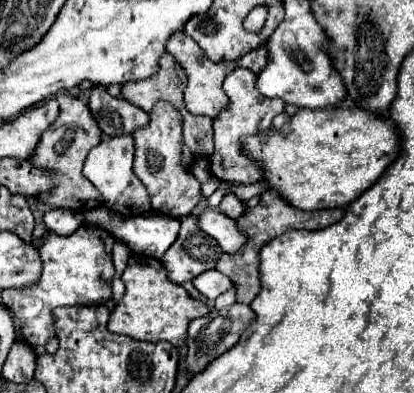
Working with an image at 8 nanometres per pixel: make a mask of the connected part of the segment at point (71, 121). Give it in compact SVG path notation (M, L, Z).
M66 93L58 95L56 99L60 103L60 115L54 121L52 129L42 135L36 153L30 157L30 161L34 165L40 165L42 169L52 169L56 173L56 177L54 177L54 191L50 195L40 197L40 201L44 201L50 207L58 207L58 209L88 211L88 209L94 209L96 205L100 205L100 201L98 201L100 193L84 177L82 167L84 167L88 151L102 141L102 133L100 133L100 127L98 127L96 119L92 117L90 107L82 99L66 95Z

